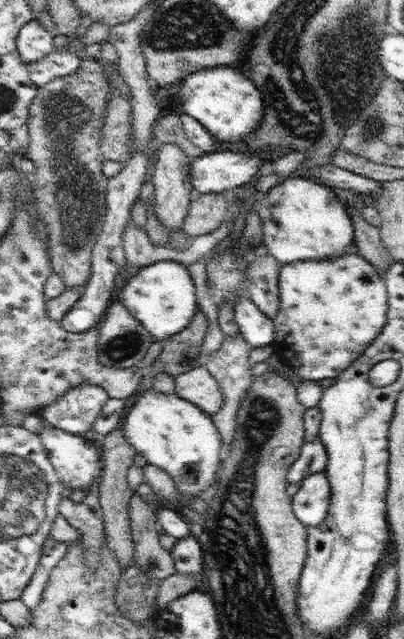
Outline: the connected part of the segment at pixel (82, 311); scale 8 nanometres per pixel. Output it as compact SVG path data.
M138 150L134 155L125 162L125 166L120 170L118 175L110 177L106 193L106 215L104 223L98 235L98 239L91 251L91 276L84 286L82 297L76 300L68 313L59 321L60 325L66 331L72 333L87 332L88 329L96 328L100 320L100 315L108 309L108 303L112 291L114 291L114 281L120 276L121 270L127 264L124 255L122 238L128 219L130 219L130 208L138 199L140 187L149 178L147 173L150 157Z

